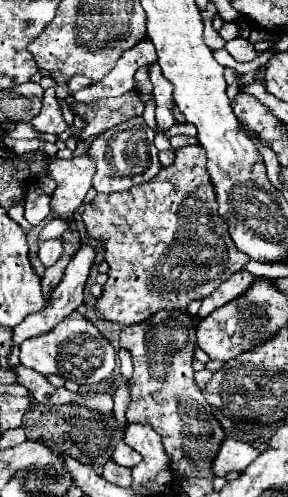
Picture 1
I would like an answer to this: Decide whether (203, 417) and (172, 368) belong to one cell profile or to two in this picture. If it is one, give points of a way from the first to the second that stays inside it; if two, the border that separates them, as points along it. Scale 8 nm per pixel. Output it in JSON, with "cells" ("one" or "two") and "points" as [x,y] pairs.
{"cells":"one","points":[[184,395]]}

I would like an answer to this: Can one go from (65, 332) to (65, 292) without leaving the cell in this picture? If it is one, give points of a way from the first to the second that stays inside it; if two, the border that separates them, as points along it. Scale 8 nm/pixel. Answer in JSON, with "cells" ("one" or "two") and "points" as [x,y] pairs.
{"cells":"two","points":[[20,346],[28,339],[48,334],[56,325],[59,325],[65,318],[68,318],[72,311],[76,310]]}

